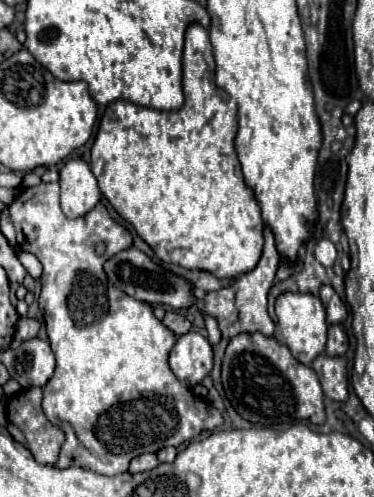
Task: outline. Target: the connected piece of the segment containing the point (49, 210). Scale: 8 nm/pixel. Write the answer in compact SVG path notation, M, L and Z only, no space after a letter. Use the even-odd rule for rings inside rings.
M40 182L40 184L34 186L34 188L26 188L26 190L8 206L8 212L10 212L10 218L12 218L14 228L16 228L18 246L20 246L22 250L26 250L26 252L32 252L32 254L40 260L40 264L42 264L42 276L40 276L42 290L40 290L40 298L44 300L44 326L46 326L46 332L48 332L48 340L50 340L52 352L54 352L54 356L58 358L58 360L56 360L54 376L48 380L48 384L42 389L42 409L44 414L46 414L46 418L48 418L52 424L60 426L60 428L64 430L64 434L66 434L66 442L64 442L64 446L62 446L62 450L60 450L60 458L58 458L58 464L56 464L56 466L58 466L58 468L78 466L78 468L94 470L94 472L104 474L104 476L114 476L114 474L126 472L126 470L128 470L128 462L130 462L132 458L144 454L144 452L158 452L158 450L164 448L164 446L180 446L180 444L184 444L186 440L196 438L196 436L202 434L204 430L214 430L216 426L220 426L220 424L222 424L222 414L220 414L216 408L212 410L210 404L208 404L208 406L202 406L202 404L194 398L192 390L186 388L186 386L182 386L182 384L178 382L178 378L174 378L172 370L168 368L168 354L170 354L170 350L172 350L172 346L174 346L174 342L176 342L174 332L168 330L168 328L154 316L152 304L140 302L140 300L136 300L136 298L132 298L132 296L128 296L128 294L124 294L122 290L118 290L116 286L110 284L110 280L108 280L108 276L106 276L106 272L104 272L104 264L106 264L108 258L112 258L114 254L118 254L118 252L122 252L122 250L126 250L126 248L132 246L132 234L130 234L130 230L126 230L118 220L114 220L114 218L108 214L106 206L100 204L100 202L96 204L94 210L90 210L88 214L84 214L84 216L80 216L80 218L74 218L74 220L66 218L60 206L60 185L58 182L48 182L48 184ZM98 244L104 244L104 246L106 246L106 250L104 250L102 256L96 254L96 246L98 246ZM54 406L60 406L60 412L58 412L58 414L54 412ZM72 417L82 418L80 418L76 424L70 426L66 419L72 419Z

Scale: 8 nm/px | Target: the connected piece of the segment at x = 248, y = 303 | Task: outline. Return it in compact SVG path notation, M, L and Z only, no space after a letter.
M266 226L264 228L264 252L262 252L262 258L260 258L258 266L254 270L242 274L230 286L226 286L226 288L222 288L218 292L206 294L204 314L210 314L210 316L214 316L218 320L222 338L230 340L236 334L256 332L256 330L266 334L266 336L274 336L274 322L268 318L268 312L266 312L266 296L268 296L268 290L270 290L272 282L274 282L274 276L276 276L276 270L280 266L280 260L282 260L282 256L276 250L274 234Z

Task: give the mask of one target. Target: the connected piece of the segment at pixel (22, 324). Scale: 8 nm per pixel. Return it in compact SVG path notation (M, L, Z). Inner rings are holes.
M18 318L14 338L20 340L20 342L30 340L30 338L34 338L38 334L38 330L40 330L40 324L36 320L32 320L32 318Z

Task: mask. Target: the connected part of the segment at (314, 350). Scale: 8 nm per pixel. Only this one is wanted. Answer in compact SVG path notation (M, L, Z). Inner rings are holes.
M284 292L276 298L276 318L278 318L278 332L280 340L290 348L292 356L302 362L310 364L318 354L326 348L326 312L318 296L314 294L302 294L302 292Z

